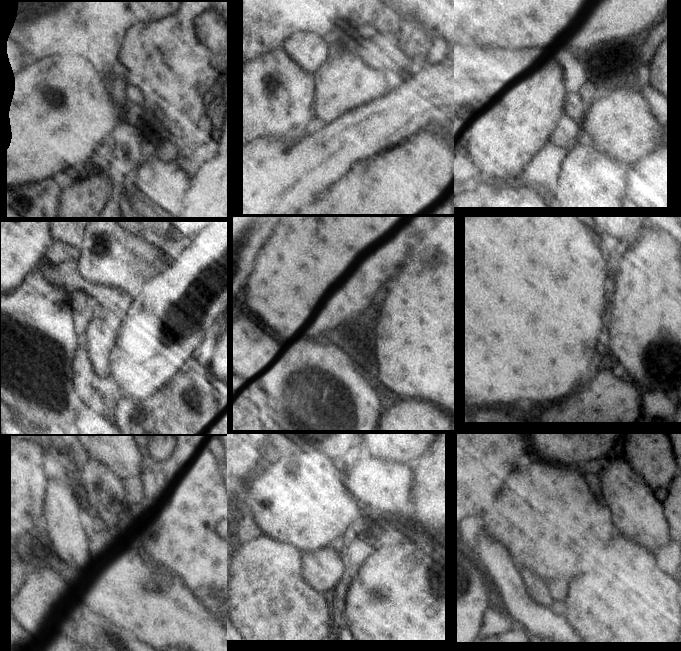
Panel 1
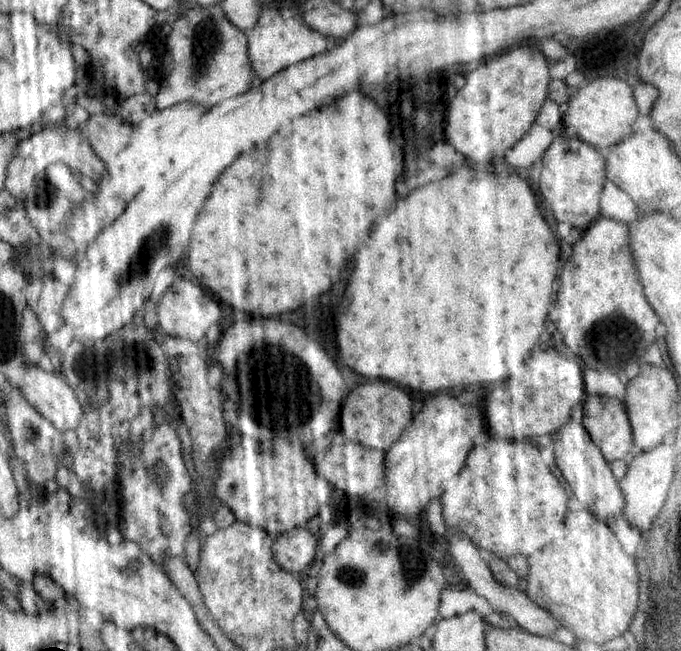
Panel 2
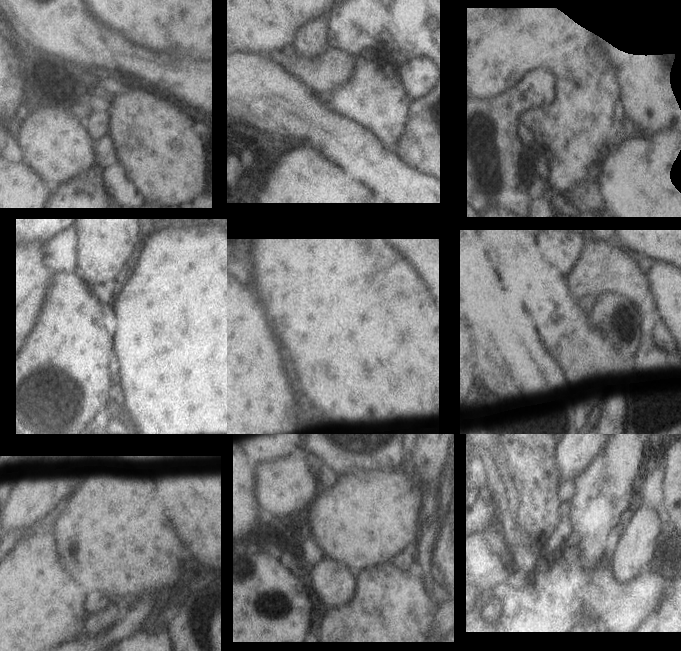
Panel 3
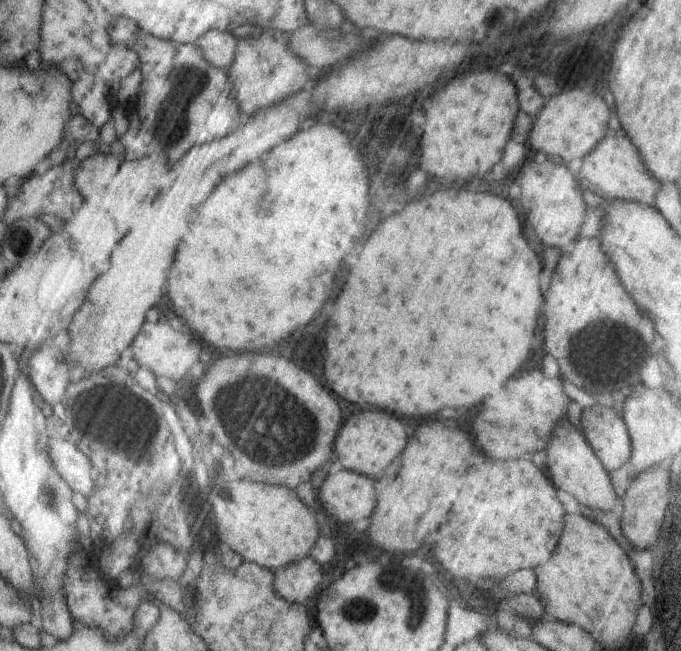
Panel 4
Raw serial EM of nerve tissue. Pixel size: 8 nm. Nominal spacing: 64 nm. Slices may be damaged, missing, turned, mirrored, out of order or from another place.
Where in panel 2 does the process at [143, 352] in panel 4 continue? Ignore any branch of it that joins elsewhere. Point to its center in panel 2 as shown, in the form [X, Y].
[185, 311]

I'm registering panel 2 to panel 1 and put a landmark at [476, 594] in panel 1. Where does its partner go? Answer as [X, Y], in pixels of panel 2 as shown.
[437, 573]

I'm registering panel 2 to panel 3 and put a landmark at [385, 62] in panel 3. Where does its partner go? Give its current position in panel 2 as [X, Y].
[281, 1]

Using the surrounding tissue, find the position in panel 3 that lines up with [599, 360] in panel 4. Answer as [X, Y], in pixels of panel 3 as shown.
[55, 409]

